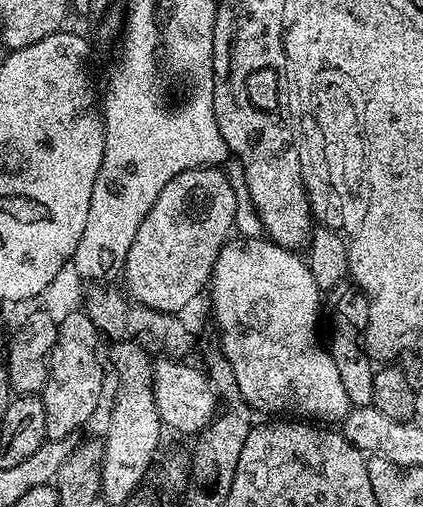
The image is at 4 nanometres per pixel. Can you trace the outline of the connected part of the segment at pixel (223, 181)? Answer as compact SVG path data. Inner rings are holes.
M222 167L194 168L177 174L177 178L173 178L173 182L168 182L165 190L157 194L157 202L153 202L149 214L145 214L141 226L137 226L133 246L129 246L129 254L121 273L122 279L127 279L126 295L136 305L155 308L164 314L182 313L182 308L189 307L198 298L199 291L208 287L219 251L232 235L236 214L237 197Z

